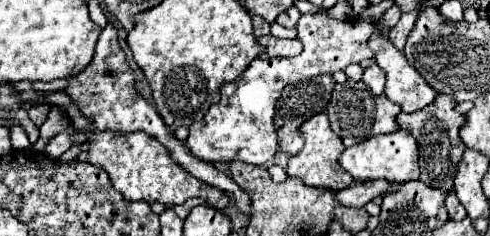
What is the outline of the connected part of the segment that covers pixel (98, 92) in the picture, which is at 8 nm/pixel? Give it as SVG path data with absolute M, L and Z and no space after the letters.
M108 24L102 32L100 32L100 38L98 38L98 44L96 44L96 54L90 62L90 66L86 66L78 76L74 76L66 88L66 92L72 96L72 100L80 106L82 114L86 118L90 118L96 128L100 130L112 130L112 132L136 132L136 130L142 130L154 138L158 138L168 150L170 154L174 156L174 160L184 166L192 176L208 182L210 186L216 186L220 190L228 190L232 192L232 198L234 198L234 204L236 208L250 216L252 212L252 204L250 204L250 196L224 172L216 170L214 166L206 164L206 162L200 162L198 158L194 158L192 154L186 152L186 148L166 130L162 118L156 114L156 110L138 94L136 96L136 88L134 88L134 78L132 78L132 70L126 62L126 56L124 52L120 50L120 44L118 44L118 32L112 24Z

